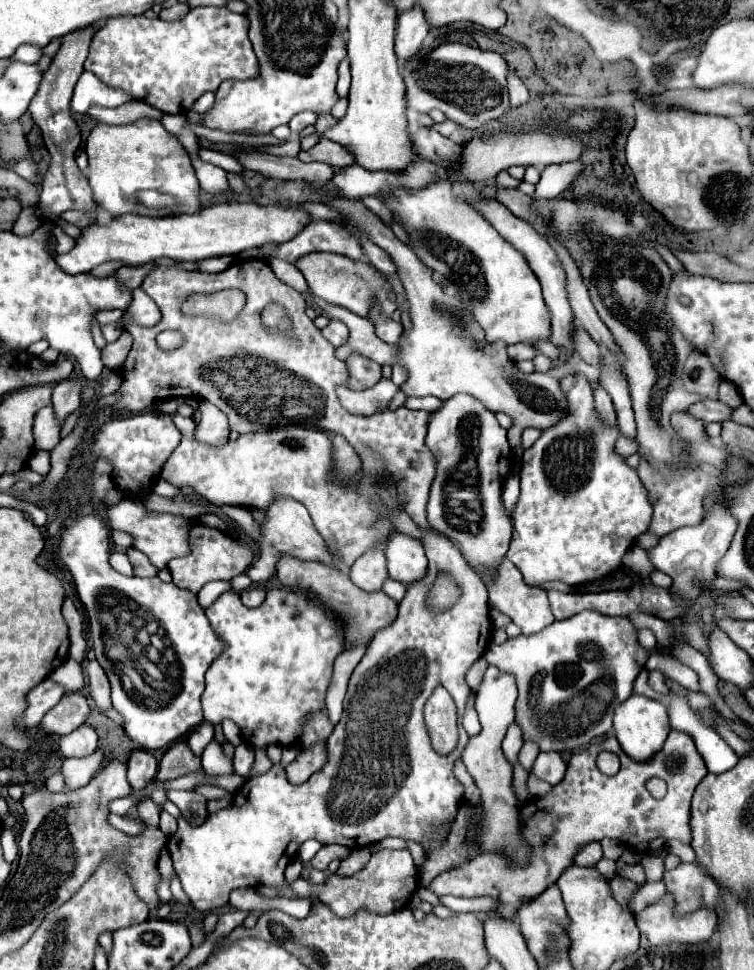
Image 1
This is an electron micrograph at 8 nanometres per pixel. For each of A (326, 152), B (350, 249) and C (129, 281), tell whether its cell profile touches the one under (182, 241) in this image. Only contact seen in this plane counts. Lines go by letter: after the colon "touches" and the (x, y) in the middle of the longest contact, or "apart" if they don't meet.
A: apart
B: touches (296, 233)
C: touches (138, 265)

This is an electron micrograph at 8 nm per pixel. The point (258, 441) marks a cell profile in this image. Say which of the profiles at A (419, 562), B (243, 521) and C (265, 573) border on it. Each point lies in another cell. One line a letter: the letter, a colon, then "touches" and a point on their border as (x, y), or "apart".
A: touches (387, 536)
B: touches (235, 504)
C: touches (310, 518)

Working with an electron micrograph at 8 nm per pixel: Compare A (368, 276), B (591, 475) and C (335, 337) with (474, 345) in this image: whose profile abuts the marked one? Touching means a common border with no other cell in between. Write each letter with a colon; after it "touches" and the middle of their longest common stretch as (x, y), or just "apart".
A: touches (341, 306)
B: touches (569, 407)
C: touches (346, 326)

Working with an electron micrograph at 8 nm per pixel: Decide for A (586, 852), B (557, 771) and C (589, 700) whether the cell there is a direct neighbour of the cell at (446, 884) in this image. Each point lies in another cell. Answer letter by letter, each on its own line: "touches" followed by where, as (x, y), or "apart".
A: touches (582, 846)
B: touches (564, 776)
C: touches (584, 747)

